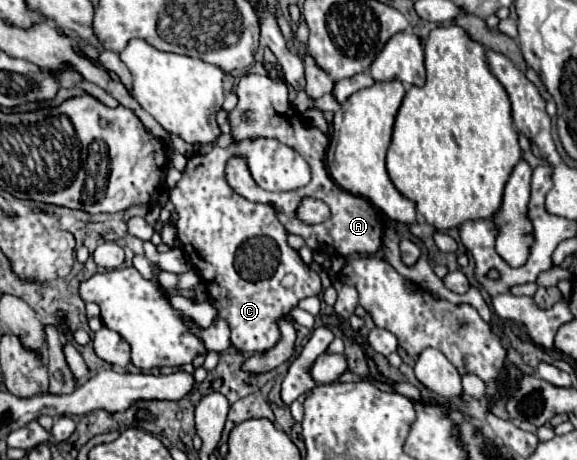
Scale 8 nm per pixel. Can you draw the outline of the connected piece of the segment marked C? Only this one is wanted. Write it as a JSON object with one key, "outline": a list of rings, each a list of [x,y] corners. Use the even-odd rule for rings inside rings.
{"outline":[[[256,139],[256,141],[242,141],[242,143],[232,143],[230,147],[220,149],[218,145],[202,155],[194,153],[188,157],[186,169],[182,171],[182,179],[170,189],[170,203],[174,205],[174,211],[178,213],[176,221],[176,231],[178,231],[178,241],[194,265],[194,269],[200,273],[202,283],[208,291],[208,297],[212,305],[218,309],[218,317],[226,319],[230,323],[232,331],[232,345],[238,351],[246,353],[264,353],[272,349],[280,341],[280,331],[276,331],[276,319],[286,317],[300,299],[310,297],[310,295],[320,295],[322,285],[320,277],[316,271],[312,271],[294,251],[288,243],[286,237],[288,233],[276,219],[276,213],[272,207],[262,205],[262,203],[252,203],[244,199],[242,195],[236,195],[234,189],[226,183],[226,163],[234,157],[240,157],[246,161],[246,165],[304,165],[304,159],[290,149],[288,145],[282,145],[276,139]],[[286,273],[294,273],[298,277],[298,283],[294,287],[282,287],[282,279]]]}

